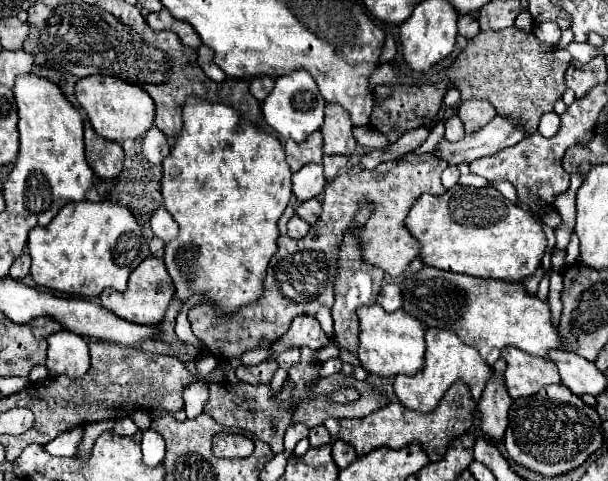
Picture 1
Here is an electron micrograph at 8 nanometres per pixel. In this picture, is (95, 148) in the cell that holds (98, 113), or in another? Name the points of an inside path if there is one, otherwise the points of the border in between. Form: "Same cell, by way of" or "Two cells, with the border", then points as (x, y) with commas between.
Two cells, with the border (88, 119), (98, 136), (102, 136), (106, 140), (112, 140), (112, 142), (119, 142), (122, 145)

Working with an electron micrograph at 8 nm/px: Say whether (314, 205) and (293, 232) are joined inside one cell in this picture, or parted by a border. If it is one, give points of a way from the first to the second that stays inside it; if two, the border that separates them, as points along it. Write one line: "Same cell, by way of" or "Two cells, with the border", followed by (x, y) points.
Two cells, with the border (295, 213), (300, 218), (302, 218), (302, 220), (305, 220), (311, 227)

